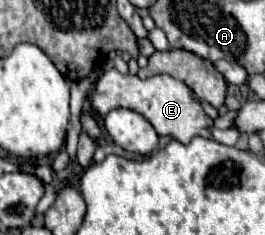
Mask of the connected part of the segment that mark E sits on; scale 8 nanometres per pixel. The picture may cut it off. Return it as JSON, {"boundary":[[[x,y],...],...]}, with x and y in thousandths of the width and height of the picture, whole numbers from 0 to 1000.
{"boundary":[[[442,294],[389,302],[389,319],[358,353],[358,379],[328,413],[328,438],[343,481],[374,498],[396,498],[426,455],[472,455],[517,472],[577,532],[592,574],[645,574],[683,609],[713,609],[713,591],[743,574],[796,583],[804,515],[774,489],[758,447],[736,430],[713,370],[698,370],[698,353],[638,319],[577,319],[555,336],[525,336],[517,319],[464,319]]]}

